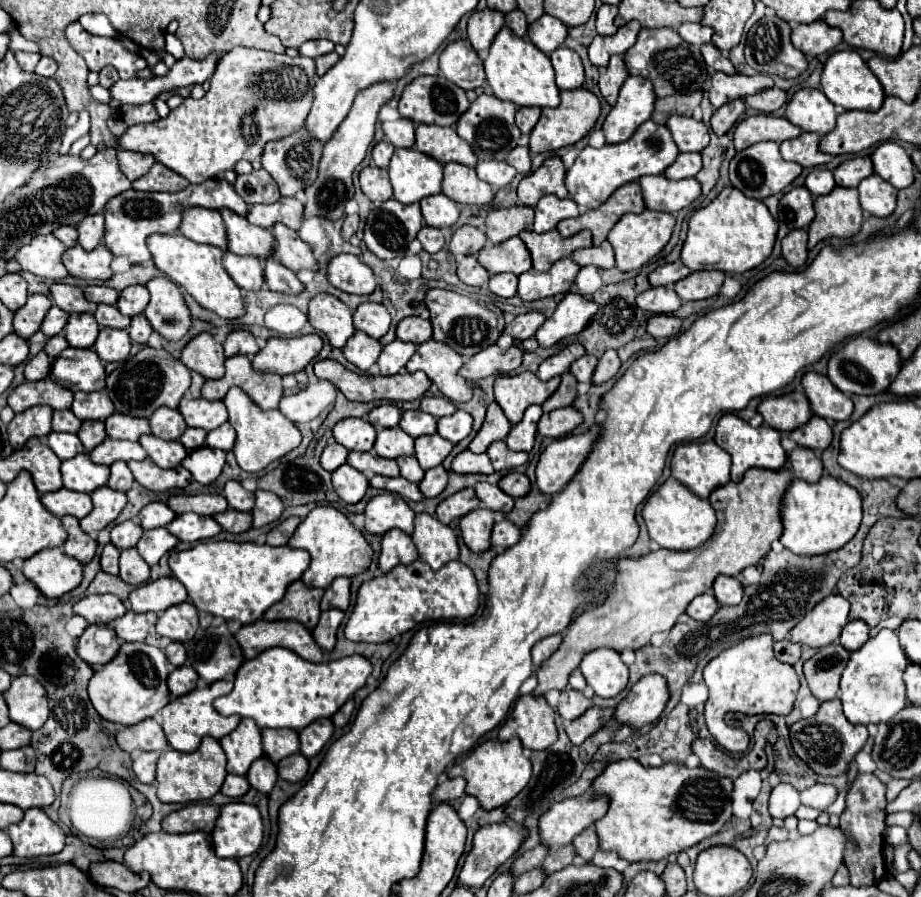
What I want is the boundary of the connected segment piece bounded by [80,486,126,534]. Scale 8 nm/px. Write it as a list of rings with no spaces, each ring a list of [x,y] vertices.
[[[100,486],[90,496],[94,502],[94,508],[88,516],[80,520],[80,526],[86,534],[96,534],[116,520],[116,516],[126,506],[126,494],[112,490],[110,486]]]

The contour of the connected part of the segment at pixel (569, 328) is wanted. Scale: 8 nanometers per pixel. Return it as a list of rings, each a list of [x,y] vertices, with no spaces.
[[[566,294],[554,314],[538,328],[536,340],[542,348],[550,348],[556,342],[560,342],[566,336],[578,334],[584,330],[590,322],[590,318],[596,314],[598,304],[592,300],[586,300],[580,294]]]

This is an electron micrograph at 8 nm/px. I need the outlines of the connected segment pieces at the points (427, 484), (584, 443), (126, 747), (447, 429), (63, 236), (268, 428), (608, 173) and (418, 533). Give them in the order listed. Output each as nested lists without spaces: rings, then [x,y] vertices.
[[[434,466],[430,470],[426,470],[424,478],[420,480],[420,492],[424,494],[424,498],[434,498],[438,496],[448,482],[448,472],[442,466]]]
[[[594,428],[588,434],[564,436],[564,438],[552,442],[542,452],[542,456],[536,464],[538,490],[548,496],[560,492],[582,466],[596,436],[598,436],[598,428]]]
[[[146,718],[138,724],[124,726],[116,734],[116,744],[124,752],[142,752],[142,750],[164,750],[168,746],[166,734],[156,718]]]
[[[456,410],[452,416],[444,416],[438,420],[438,434],[452,444],[458,444],[472,430],[472,416],[464,410]]]
[[[58,226],[54,232],[52,232],[64,246],[74,246],[78,242],[78,234],[74,230],[74,226]]]
[[[230,388],[222,402],[224,402],[226,408],[228,408],[228,416],[230,416],[228,422],[230,422],[234,428],[226,422],[226,424],[222,424],[222,426],[210,430],[208,436],[206,436],[206,446],[210,446],[210,448],[220,448],[220,450],[232,450],[232,446],[234,446],[236,462],[240,464],[242,470],[252,472],[252,474],[254,474],[254,472],[260,472],[260,470],[264,470],[270,462],[282,458],[284,454],[288,454],[290,450],[294,450],[294,448],[300,444],[300,440],[302,440],[300,430],[298,430],[280,410],[270,410],[270,412],[266,412],[266,410],[258,408],[258,406],[252,402],[252,398],[250,398],[248,394],[244,394],[242,390],[238,390],[238,388]]]
[[[646,120],[632,138],[620,144],[604,144],[602,148],[586,146],[580,150],[576,162],[566,172],[566,188],[570,198],[580,206],[580,212],[598,208],[608,200],[608,196],[622,184],[634,182],[646,174],[662,174],[678,156],[678,146],[672,140],[672,134],[666,126],[660,126],[652,120]]]
[[[426,512],[416,514],[412,540],[418,548],[420,560],[430,564],[432,570],[458,558],[458,538],[454,530]]]

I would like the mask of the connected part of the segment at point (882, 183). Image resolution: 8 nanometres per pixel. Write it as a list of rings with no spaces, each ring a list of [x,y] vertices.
[[[878,174],[864,178],[858,184],[858,192],[860,192],[862,208],[874,216],[886,218],[896,208],[896,192],[898,190],[894,190],[894,186],[890,182],[886,182],[884,178],[878,178]]]

